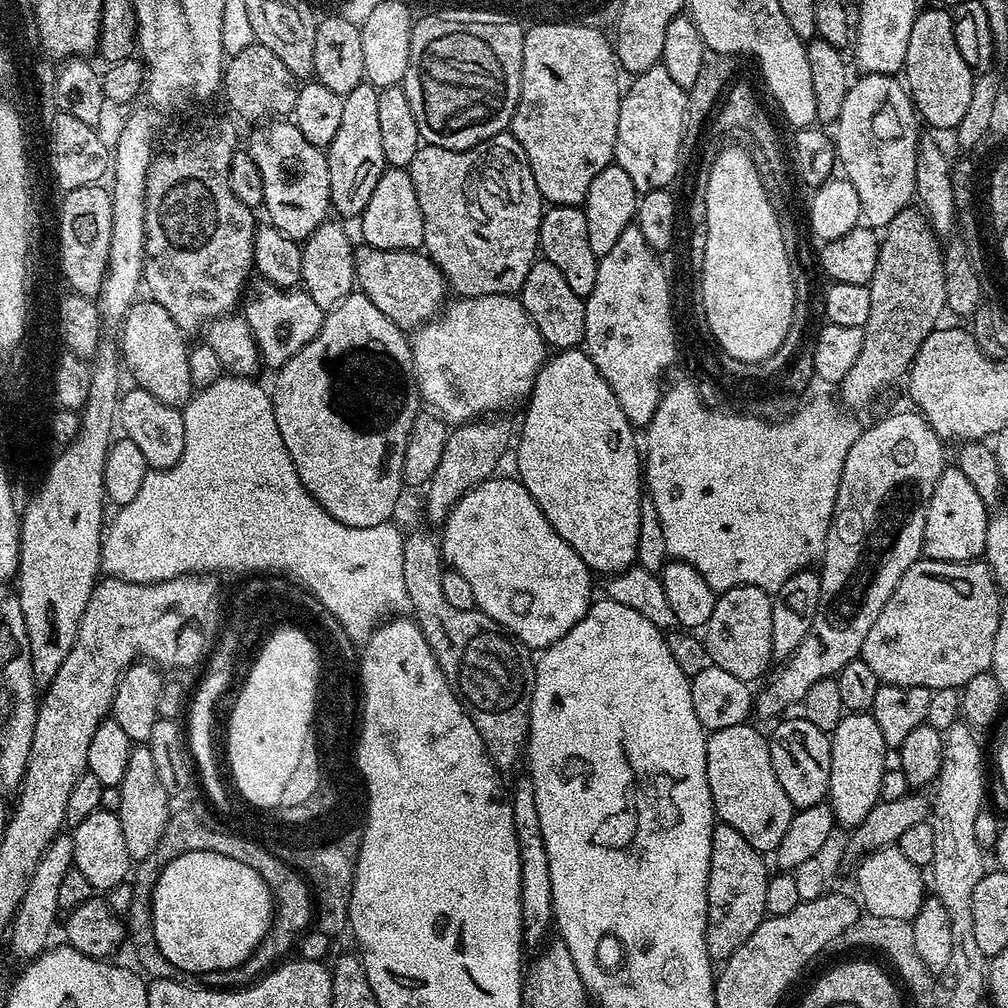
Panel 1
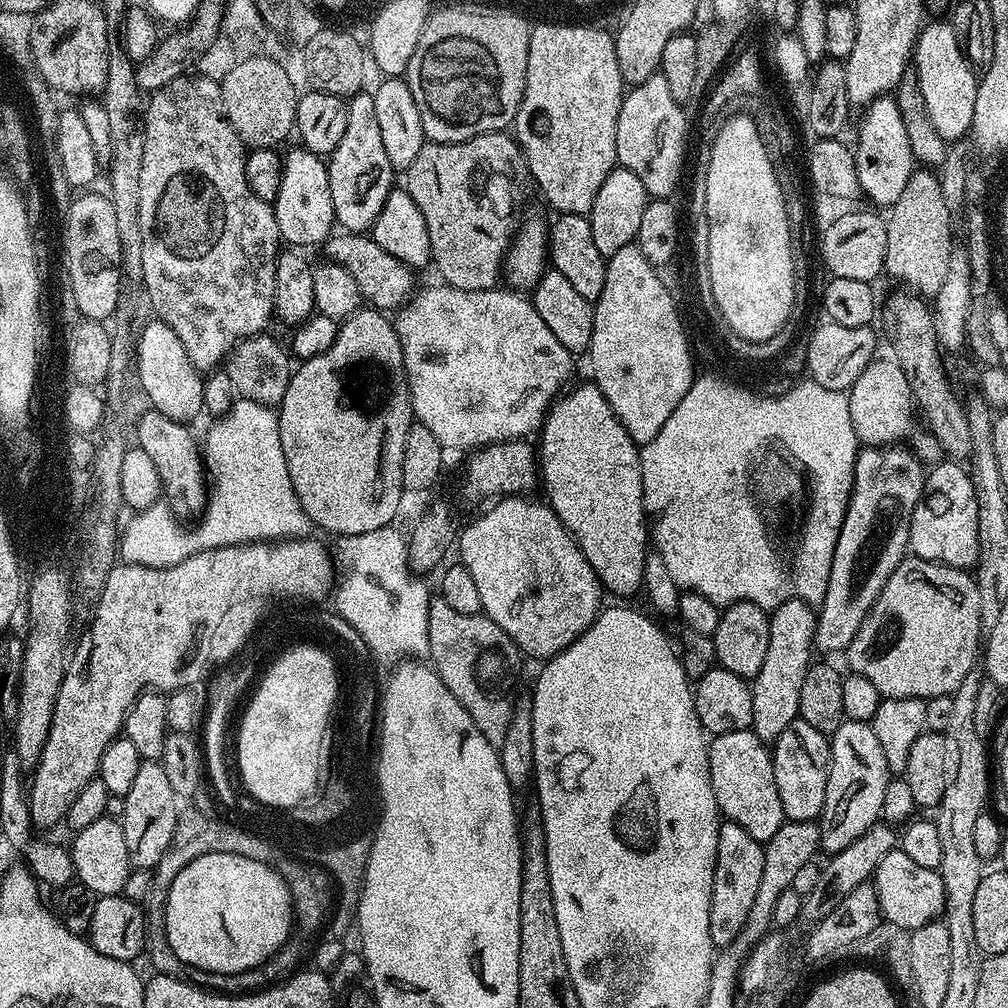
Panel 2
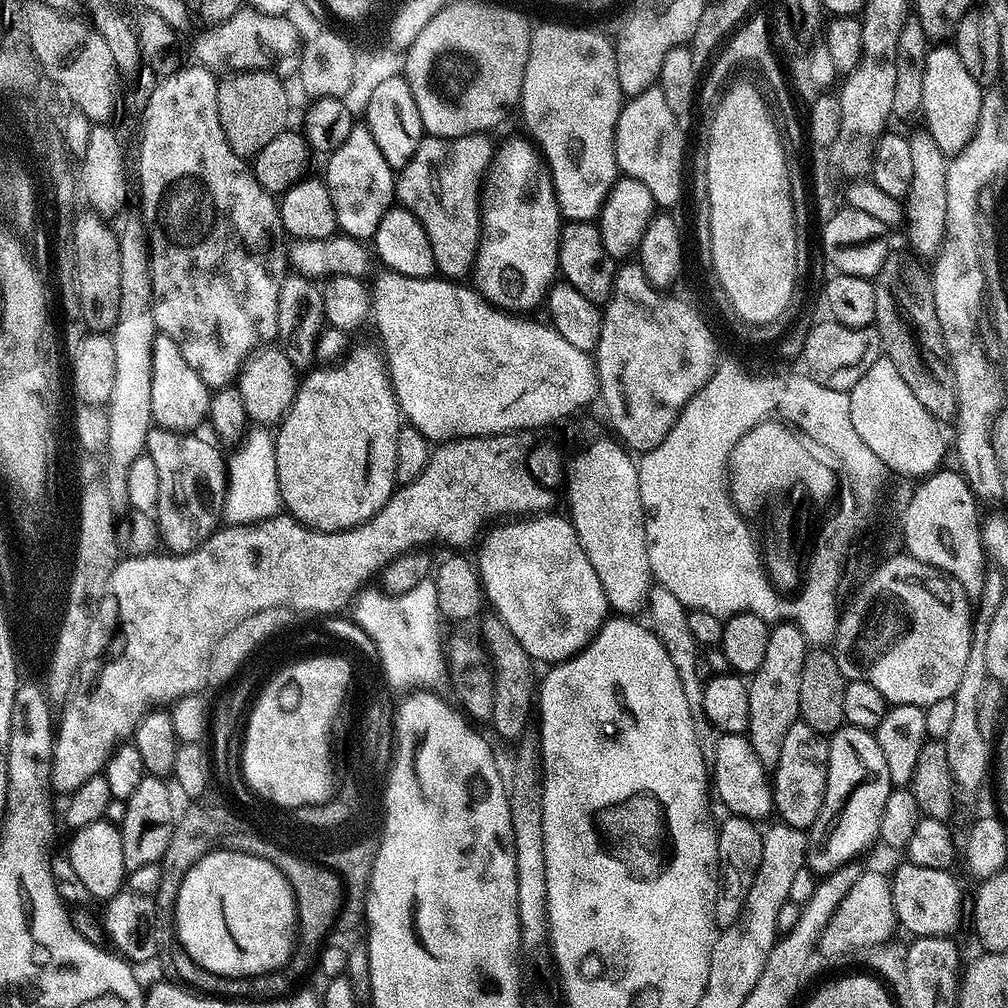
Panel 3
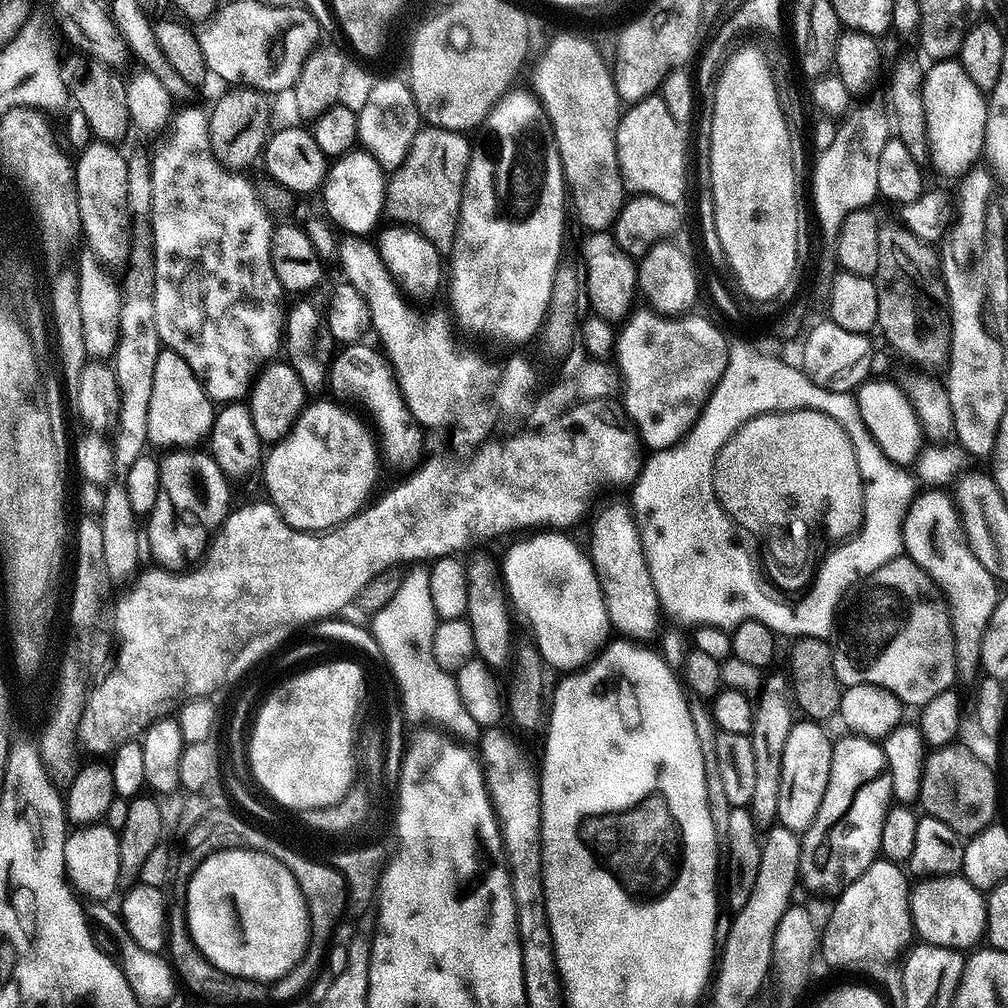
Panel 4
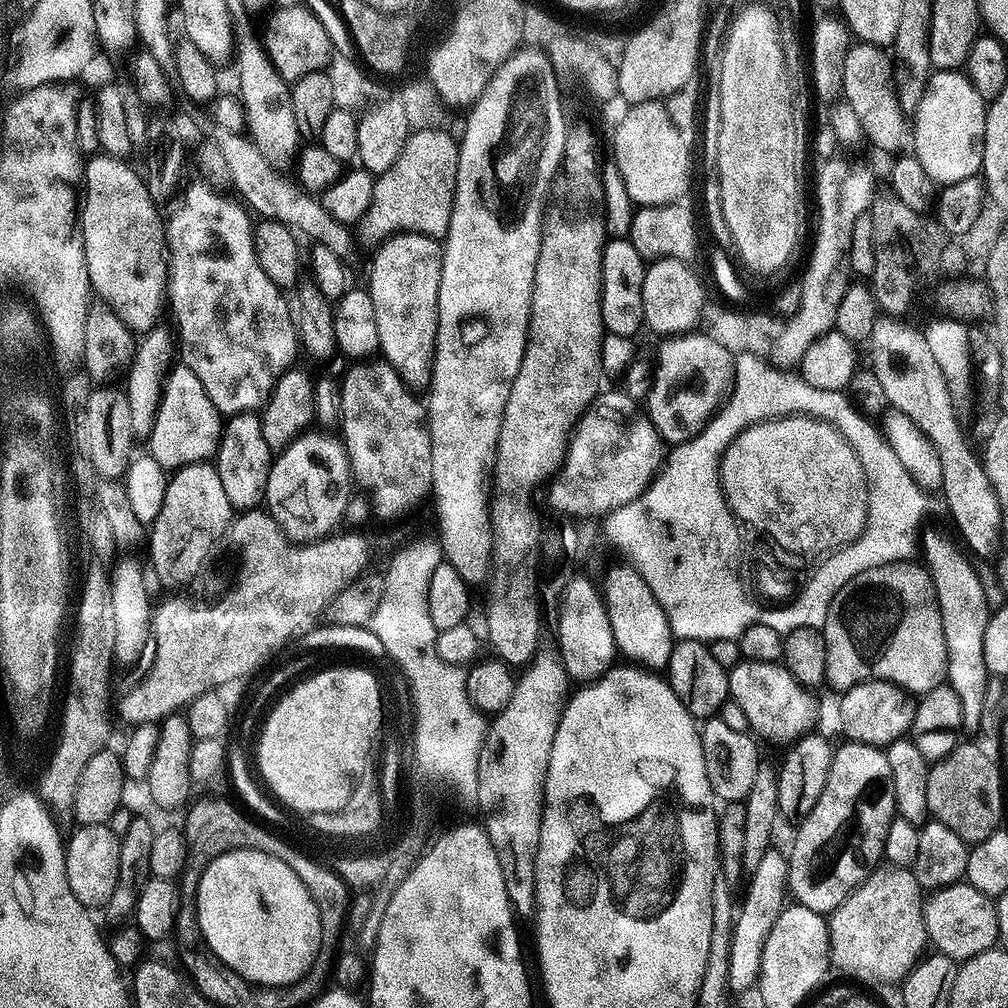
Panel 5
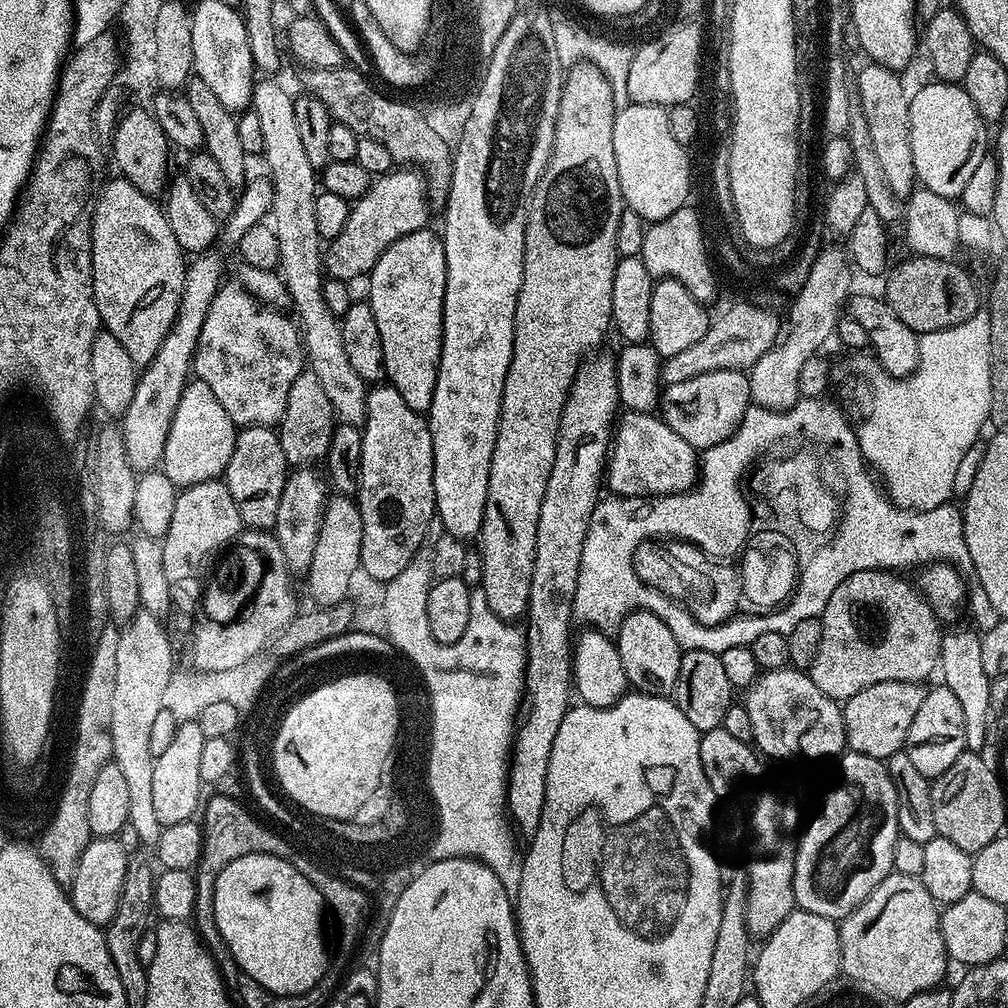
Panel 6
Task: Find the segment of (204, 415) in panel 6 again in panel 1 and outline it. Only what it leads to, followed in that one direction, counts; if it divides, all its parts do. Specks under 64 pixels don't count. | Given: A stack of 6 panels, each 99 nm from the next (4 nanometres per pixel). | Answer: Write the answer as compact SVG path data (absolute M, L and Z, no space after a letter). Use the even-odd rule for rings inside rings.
M144 298L141 304L133 303L128 315L122 321L124 333L118 336L118 344L122 349L122 360L130 371L139 387L145 388L158 402L166 402L170 406L180 408L188 403L194 395L190 364L188 362L189 345L184 344L185 333L151 298Z

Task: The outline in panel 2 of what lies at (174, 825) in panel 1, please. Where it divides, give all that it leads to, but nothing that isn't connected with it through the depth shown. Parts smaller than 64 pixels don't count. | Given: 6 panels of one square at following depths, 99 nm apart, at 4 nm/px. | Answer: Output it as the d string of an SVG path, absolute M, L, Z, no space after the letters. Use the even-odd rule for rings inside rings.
M211 800L203 804L197 802L185 805L177 815L174 838L171 844L162 854L162 858L152 870L153 877L151 888L142 907L145 918L145 949L153 966L152 970L157 975L180 976L182 965L173 948L169 944L168 935L165 932L165 908L169 898L170 886L174 878L182 872L192 861L204 857L208 853L236 853L240 857L252 858L254 861L262 861L276 868L280 864L283 854L276 853L272 846L264 838L251 829L240 830L234 822L224 822L218 818L214 808L215 803ZM212 802L212 803L211 803ZM214 805L214 806L213 806ZM185 808L185 809L184 809Z

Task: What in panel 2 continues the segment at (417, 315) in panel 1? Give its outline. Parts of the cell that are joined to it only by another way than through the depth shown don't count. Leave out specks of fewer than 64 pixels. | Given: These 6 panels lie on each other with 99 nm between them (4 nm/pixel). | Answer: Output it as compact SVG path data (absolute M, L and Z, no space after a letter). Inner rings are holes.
M359 232L333 234L328 237L322 251L328 255L325 257L331 263L343 264L346 270L350 270L354 282L358 282L361 297L377 310L399 309L407 304L413 295L413 269L409 268L407 264L403 264L398 258L394 258L394 254L386 254L386 250L382 250L382 246L378 246L378 242L374 242L371 235Z

